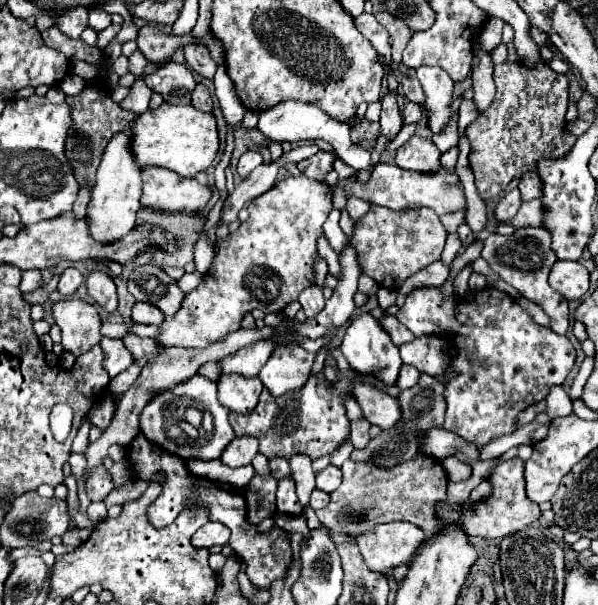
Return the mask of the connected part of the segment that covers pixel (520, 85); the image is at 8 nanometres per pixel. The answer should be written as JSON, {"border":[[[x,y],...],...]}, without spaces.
{"border":[[[501,63],[495,65],[493,79],[497,93],[491,107],[487,109],[487,113],[481,113],[465,131],[471,147],[469,165],[483,199],[495,199],[497,195],[501,195],[509,181],[519,173],[535,171],[535,161],[539,161],[539,157],[563,157],[563,153],[567,153],[567,149],[571,149],[577,139],[565,131],[565,113],[569,101],[569,81],[565,75],[555,73],[543,63],[539,63],[535,69],[523,69],[523,65],[519,63]]]}

